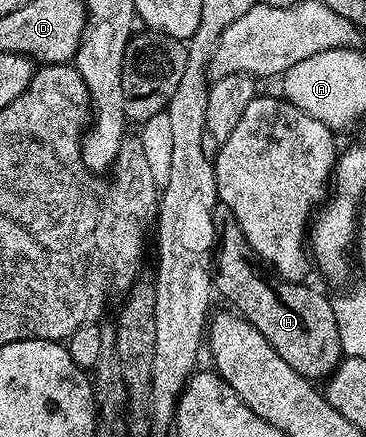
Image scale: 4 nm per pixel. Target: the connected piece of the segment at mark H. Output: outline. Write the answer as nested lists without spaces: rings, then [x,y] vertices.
[[[216,204],[213,223],[217,242],[213,250],[213,283],[218,292],[220,289],[235,303],[239,308],[236,310],[271,344],[273,351],[293,367],[293,371],[308,379],[330,377],[345,356],[332,298],[318,293],[303,281],[280,281],[273,279],[270,272],[262,273],[260,262],[229,207]]]

